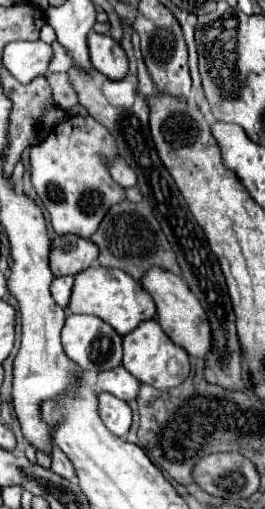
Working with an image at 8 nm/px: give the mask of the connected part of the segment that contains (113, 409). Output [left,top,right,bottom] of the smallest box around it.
[98,392,132,436]

